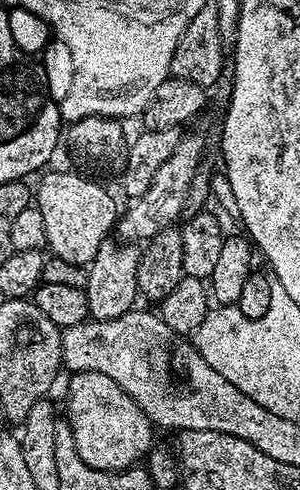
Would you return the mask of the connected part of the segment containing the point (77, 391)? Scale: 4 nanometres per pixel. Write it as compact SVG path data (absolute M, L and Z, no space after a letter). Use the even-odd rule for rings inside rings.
M78 371L68 378L69 396L65 399L65 407L69 410L67 422L79 457L100 471L125 471L128 467L138 466L154 446L155 427L143 409L139 409L133 398L123 393L111 377L103 377L103 373Z

